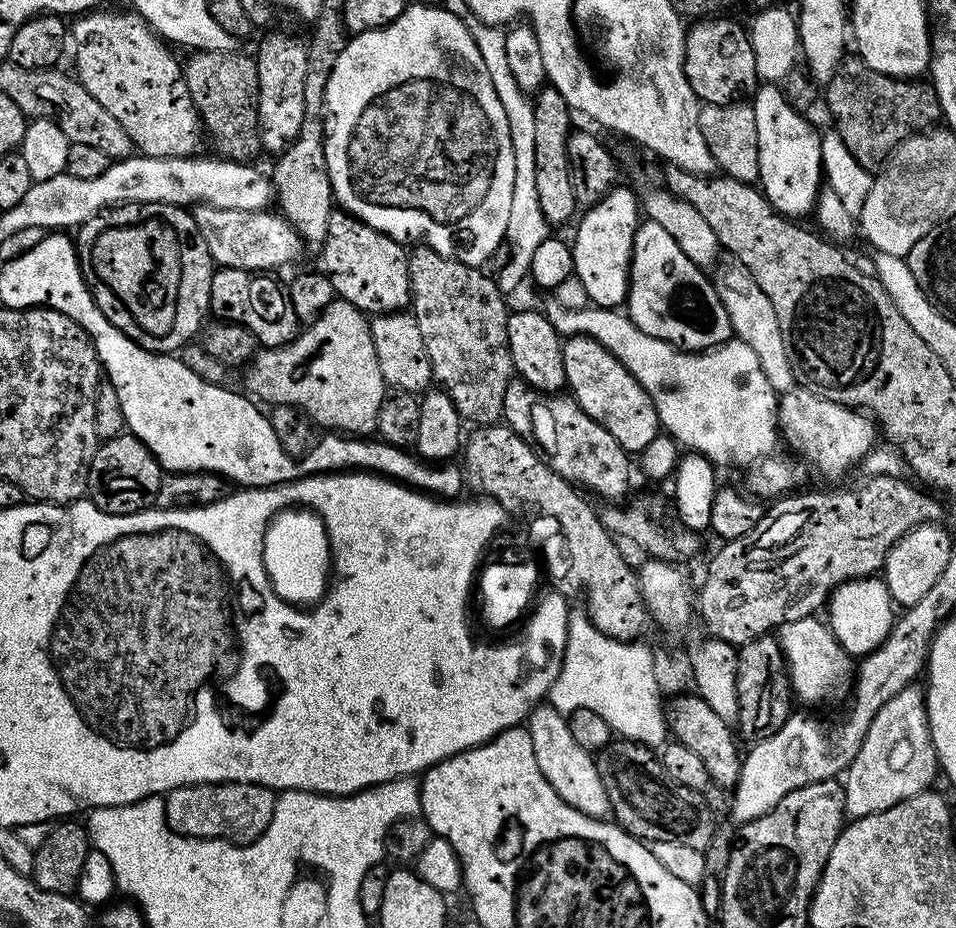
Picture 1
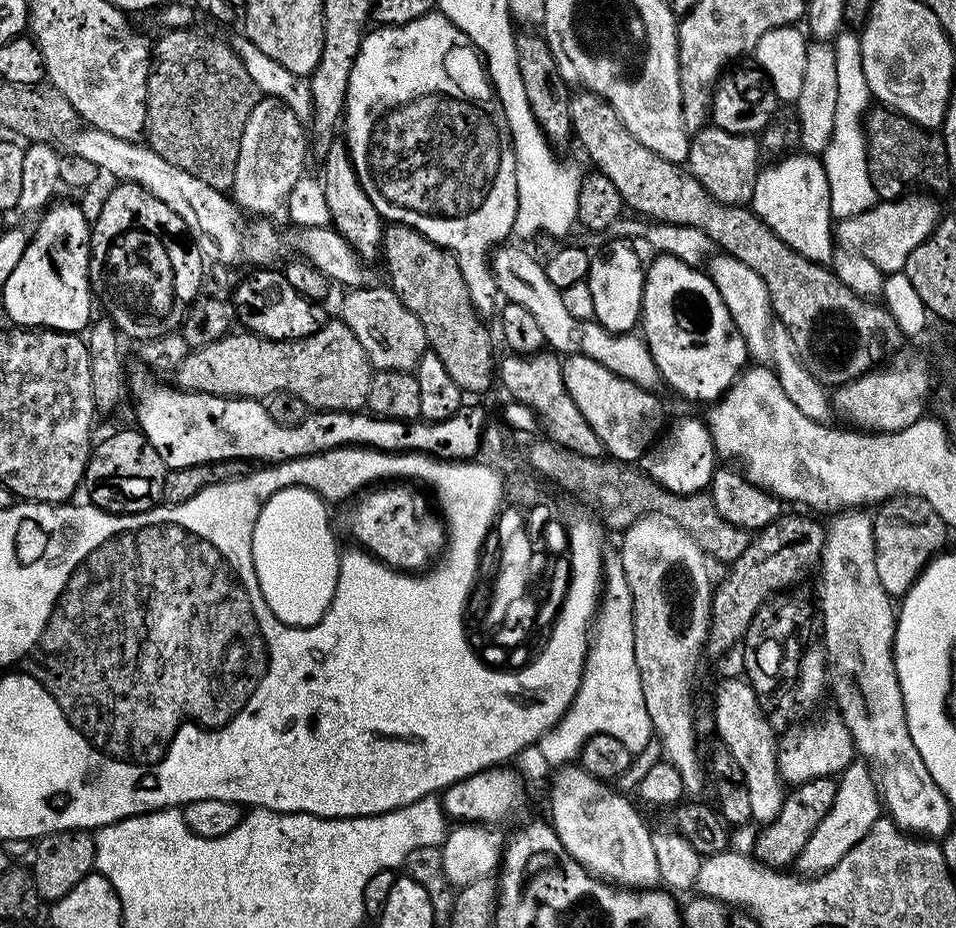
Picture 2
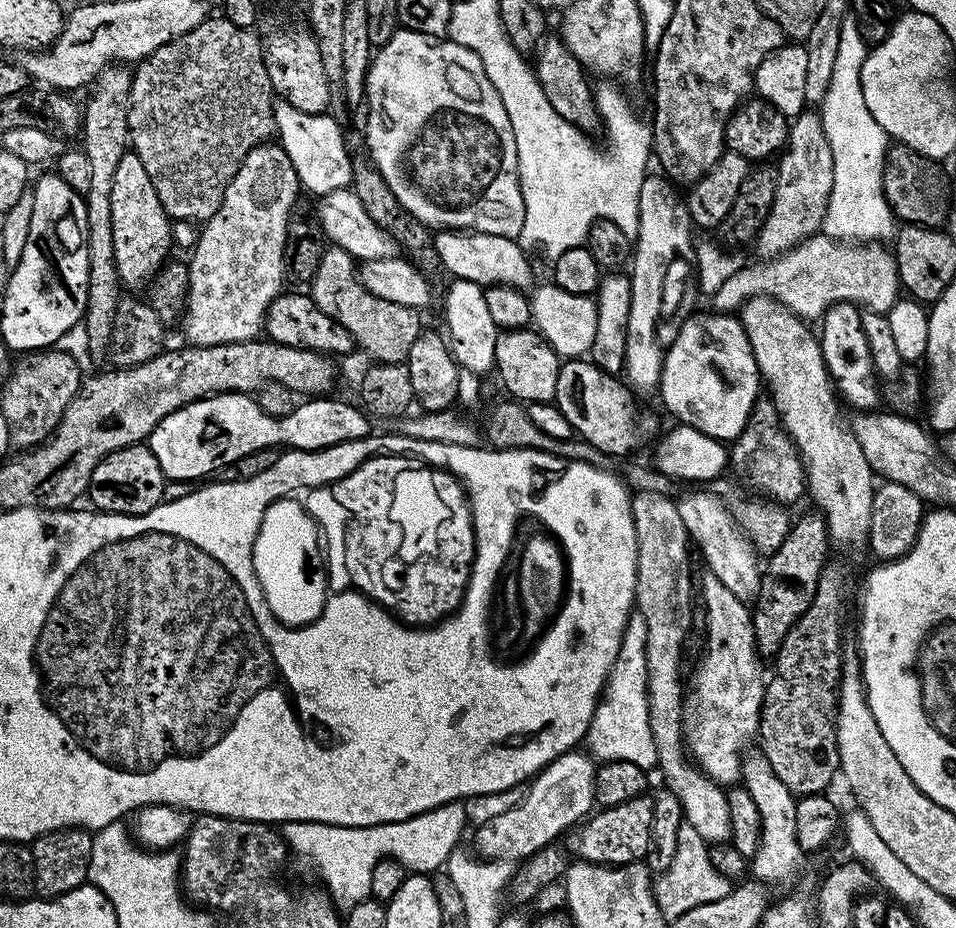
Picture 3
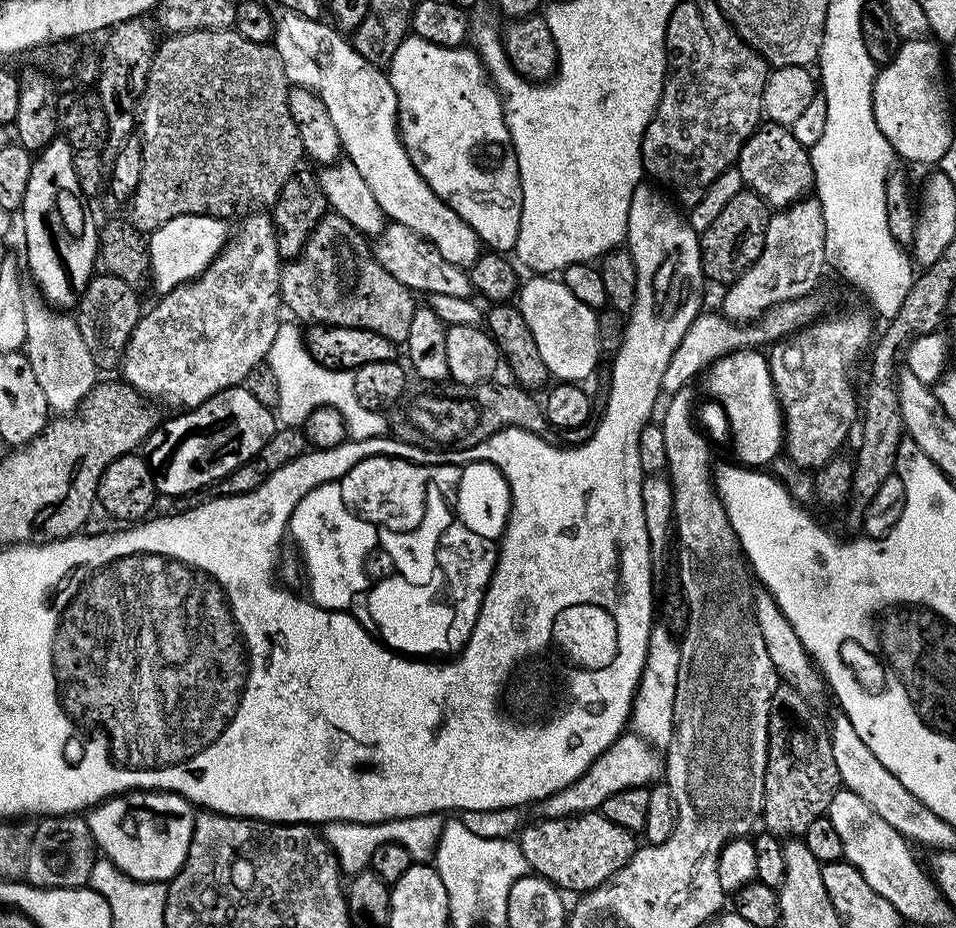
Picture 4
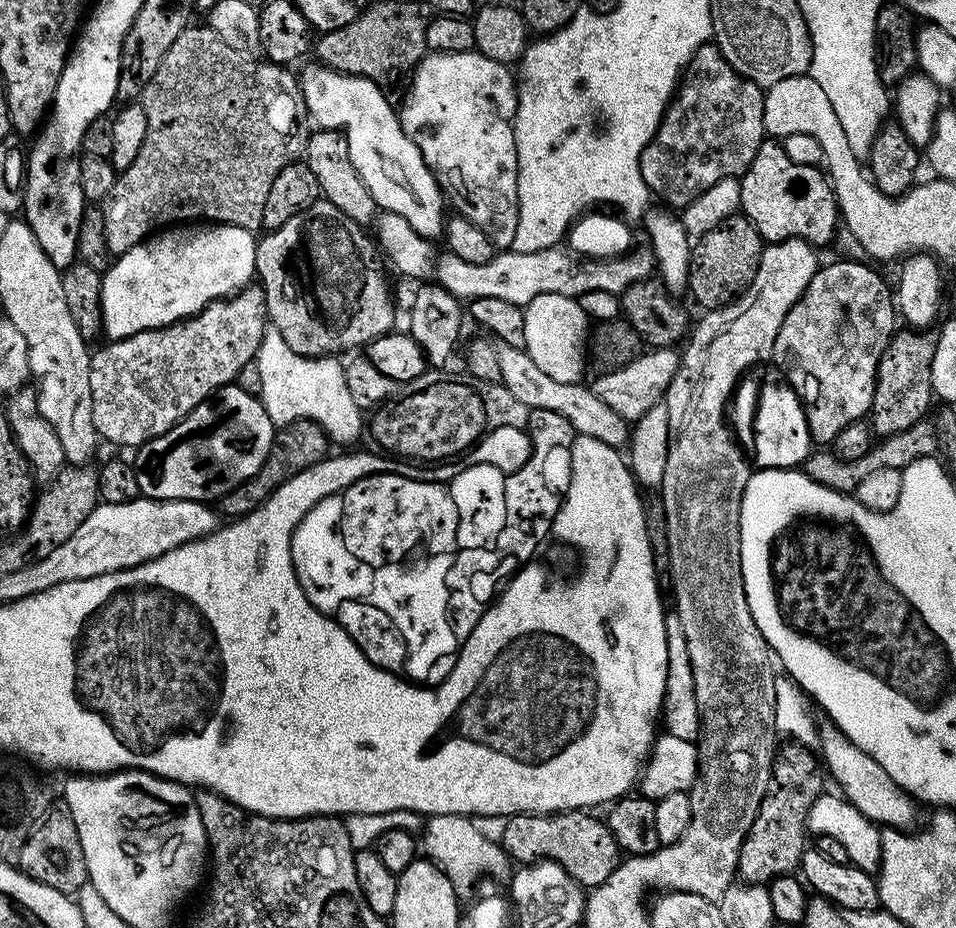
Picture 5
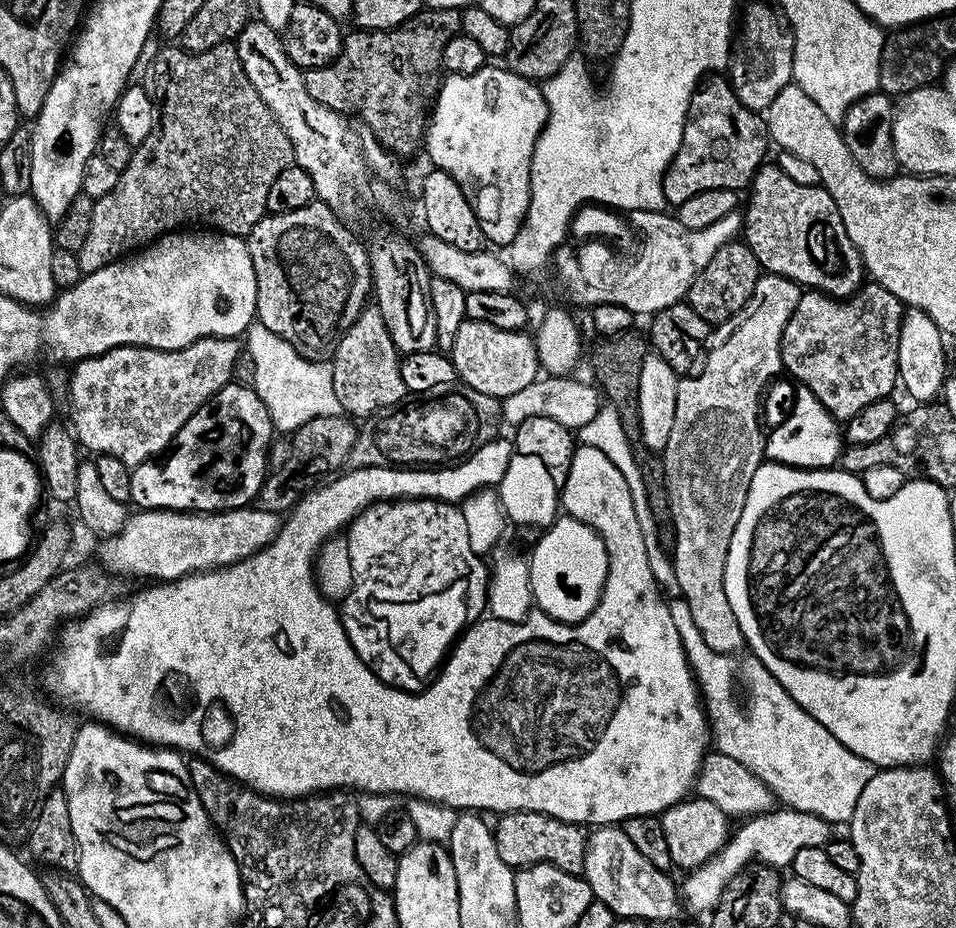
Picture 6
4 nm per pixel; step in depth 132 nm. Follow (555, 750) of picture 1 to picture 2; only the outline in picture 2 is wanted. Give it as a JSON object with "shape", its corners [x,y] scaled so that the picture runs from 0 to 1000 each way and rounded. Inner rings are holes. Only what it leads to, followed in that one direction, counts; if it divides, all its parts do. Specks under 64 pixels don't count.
{"shape":[[[601,822],[583,827],[578,832],[582,833],[577,836],[575,887],[593,918],[620,944],[633,949],[661,959],[678,959],[689,954],[683,893],[674,889],[661,862],[656,857],[649,857],[633,842],[613,834],[613,830]]]}

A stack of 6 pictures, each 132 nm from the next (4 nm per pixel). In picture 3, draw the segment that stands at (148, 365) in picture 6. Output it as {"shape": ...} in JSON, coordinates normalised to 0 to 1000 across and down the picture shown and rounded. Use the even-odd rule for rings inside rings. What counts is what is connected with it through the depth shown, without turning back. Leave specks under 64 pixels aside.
{"shape":[[[277,153],[264,159],[262,166],[257,166],[249,188],[245,188],[241,200],[236,200],[232,222],[228,222],[228,231],[221,233],[208,247],[204,264],[199,272],[201,280],[196,281],[197,321],[190,350],[192,349],[192,362],[197,365],[194,367],[198,372],[214,375],[266,366],[273,361],[280,331],[298,309],[299,244],[301,234],[308,227],[305,219],[315,207],[312,188],[292,154]]]}

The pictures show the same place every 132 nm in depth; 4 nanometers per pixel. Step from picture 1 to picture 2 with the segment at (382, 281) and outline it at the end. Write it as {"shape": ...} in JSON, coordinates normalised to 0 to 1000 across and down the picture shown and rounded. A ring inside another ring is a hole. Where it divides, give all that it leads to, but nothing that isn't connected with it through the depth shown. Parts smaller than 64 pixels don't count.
{"shape":[[[358,149],[345,153],[345,162],[337,169],[339,190],[337,197],[341,209],[341,220],[347,232],[346,245],[355,250],[364,264],[372,270],[373,276],[384,278],[399,270],[399,259],[404,245],[401,233],[391,226],[387,213],[383,213],[383,205],[379,205],[379,196],[374,196],[374,188],[370,183],[370,175],[366,170],[364,154]]]}

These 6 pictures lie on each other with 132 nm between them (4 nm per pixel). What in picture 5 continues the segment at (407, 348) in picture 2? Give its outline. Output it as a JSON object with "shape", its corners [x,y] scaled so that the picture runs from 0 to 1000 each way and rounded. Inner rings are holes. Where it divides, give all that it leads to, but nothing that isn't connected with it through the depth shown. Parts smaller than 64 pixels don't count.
{"shape":[[[336,213],[329,216],[320,226],[308,231],[308,235],[303,235],[303,239],[277,249],[275,251],[277,254],[273,253],[269,258],[268,297],[270,298],[270,309],[276,314],[280,345],[283,352],[289,353],[291,360],[295,360],[295,364],[299,364],[299,373],[303,373],[303,377],[308,377],[308,381],[316,381],[317,384],[357,381],[356,379],[362,378],[363,375],[372,375],[376,371],[376,375],[384,373],[388,371],[389,366],[406,360],[415,352],[414,332],[410,329],[410,315],[406,311],[406,302],[402,298],[401,287],[397,286],[399,277],[395,275],[394,264],[391,262],[390,255],[386,251],[385,255],[381,250],[384,249],[378,242],[371,241],[365,233],[358,231],[358,226],[354,226],[354,222],[349,222],[344,216]]]}

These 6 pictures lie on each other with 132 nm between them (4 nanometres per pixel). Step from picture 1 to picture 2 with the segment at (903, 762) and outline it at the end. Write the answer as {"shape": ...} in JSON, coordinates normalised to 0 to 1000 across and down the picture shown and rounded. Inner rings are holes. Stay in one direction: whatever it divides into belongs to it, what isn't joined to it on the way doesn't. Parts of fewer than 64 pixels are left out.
{"shape":[[[904,821],[888,823],[878,833],[872,869],[868,869],[864,881],[856,886],[856,894],[847,899],[847,907],[843,907],[843,912],[835,920],[831,935],[845,946],[867,940],[877,929],[881,929],[881,925],[885,925],[885,920],[889,920],[893,912],[897,912],[897,907],[902,907],[902,903],[906,903],[910,890],[914,890],[914,886],[922,883],[922,879],[923,863],[918,857],[913,829]]]}

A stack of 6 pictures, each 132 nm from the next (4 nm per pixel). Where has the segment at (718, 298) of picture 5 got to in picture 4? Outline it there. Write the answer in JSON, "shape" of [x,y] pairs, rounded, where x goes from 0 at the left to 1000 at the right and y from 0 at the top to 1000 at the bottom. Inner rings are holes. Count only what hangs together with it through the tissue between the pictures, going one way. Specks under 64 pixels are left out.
{"shape":[[[778,204],[764,216],[763,221],[732,255],[732,283],[737,298],[745,305],[760,308],[773,300],[792,280],[800,264],[801,244],[804,241],[806,225],[795,211]]]}

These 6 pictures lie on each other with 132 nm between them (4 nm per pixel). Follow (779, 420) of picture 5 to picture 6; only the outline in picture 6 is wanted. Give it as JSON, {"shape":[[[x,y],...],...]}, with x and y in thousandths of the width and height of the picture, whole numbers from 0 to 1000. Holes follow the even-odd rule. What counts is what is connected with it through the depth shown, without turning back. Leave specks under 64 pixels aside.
{"shape":[[[834,413],[833,428],[824,449],[799,475],[799,490],[804,497],[824,500],[827,504],[869,504],[878,497],[881,486],[881,461],[868,445],[851,429],[842,414]]]}

